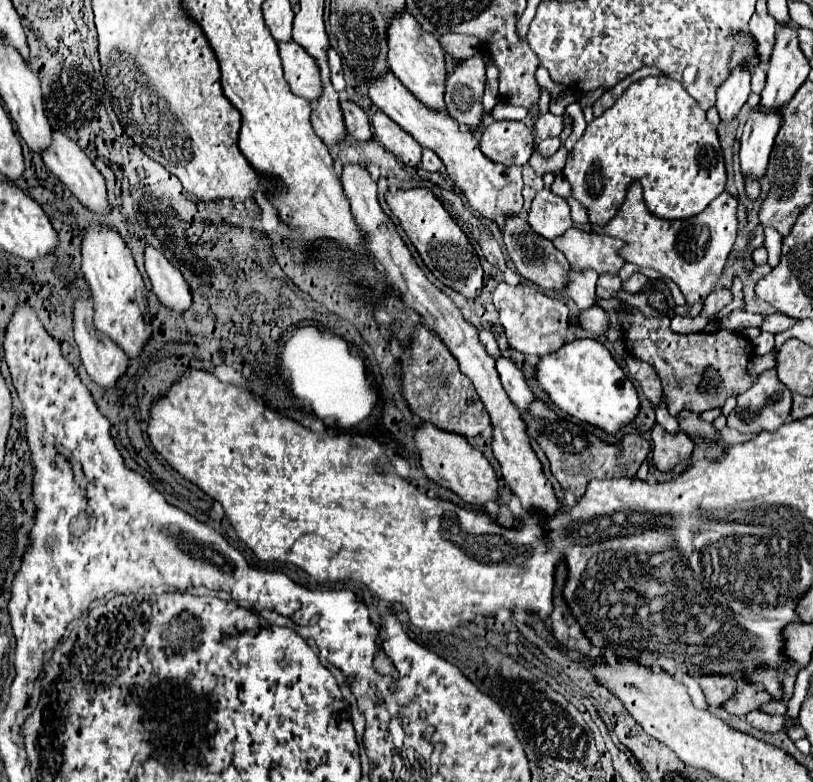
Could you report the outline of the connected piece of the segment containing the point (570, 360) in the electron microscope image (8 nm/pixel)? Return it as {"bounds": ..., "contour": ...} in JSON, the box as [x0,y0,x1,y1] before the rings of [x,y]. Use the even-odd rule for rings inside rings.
{"bounds":[537,339,639,433],"contour":[[[575,339],[549,355],[541,355],[537,363],[537,385],[549,399],[571,417],[597,425],[609,433],[617,433],[633,421],[639,411],[639,397],[633,383],[615,363],[609,349],[595,339]]]}

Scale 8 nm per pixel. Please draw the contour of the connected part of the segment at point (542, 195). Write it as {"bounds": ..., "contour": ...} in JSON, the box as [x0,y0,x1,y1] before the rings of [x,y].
{"bounds":[527,185,573,241],"contour":[[[549,185],[535,195],[531,209],[527,213],[527,221],[537,235],[549,241],[563,235],[573,225],[567,201],[563,197],[553,195],[549,191]]]}

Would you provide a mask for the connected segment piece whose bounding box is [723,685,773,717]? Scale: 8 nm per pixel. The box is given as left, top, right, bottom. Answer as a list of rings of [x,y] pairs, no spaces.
[[[745,685],[727,705],[723,705],[729,713],[737,717],[745,717],[751,711],[757,711],[761,705],[771,703],[773,697],[765,689],[757,689],[757,685]]]

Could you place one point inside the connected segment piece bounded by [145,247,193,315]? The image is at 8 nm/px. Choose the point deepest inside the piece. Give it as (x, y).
(169, 285)

